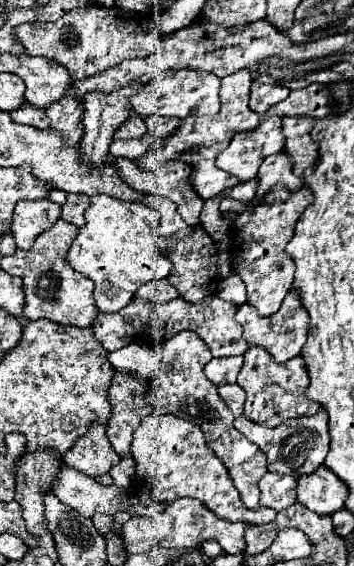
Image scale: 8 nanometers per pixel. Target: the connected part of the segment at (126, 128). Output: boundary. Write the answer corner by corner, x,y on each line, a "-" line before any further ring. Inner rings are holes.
132,116
132,118
128,118
124,124
120,124
120,128
116,130
114,138
120,138
120,140
142,138
146,132
148,132
146,120
144,120
144,118
140,118
140,116

